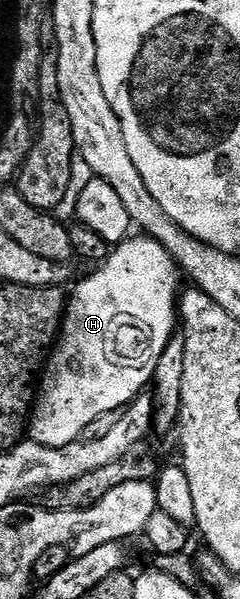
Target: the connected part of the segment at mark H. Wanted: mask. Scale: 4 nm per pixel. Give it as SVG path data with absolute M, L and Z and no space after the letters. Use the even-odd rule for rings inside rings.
M129 238L115 245L108 259L95 269L97 272L70 292L62 335L47 361L42 387L30 413L30 432L37 441L77 439L83 433L83 422L63 416L71 404L77 404L88 420L107 412L119 413L136 399L136 380L153 379L159 356L178 324L182 272L156 240L139 239Z

